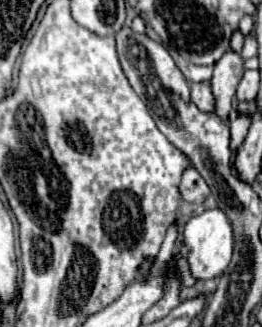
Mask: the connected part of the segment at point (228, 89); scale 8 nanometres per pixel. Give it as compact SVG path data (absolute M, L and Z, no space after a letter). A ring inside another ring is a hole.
M225 52L223 58L215 64L215 72L213 72L213 80L211 80L211 88L213 94L217 98L217 110L215 114L227 122L227 116L231 112L231 104L233 104L233 96L235 96L235 86L239 84L239 78L243 76L243 58L239 52Z

